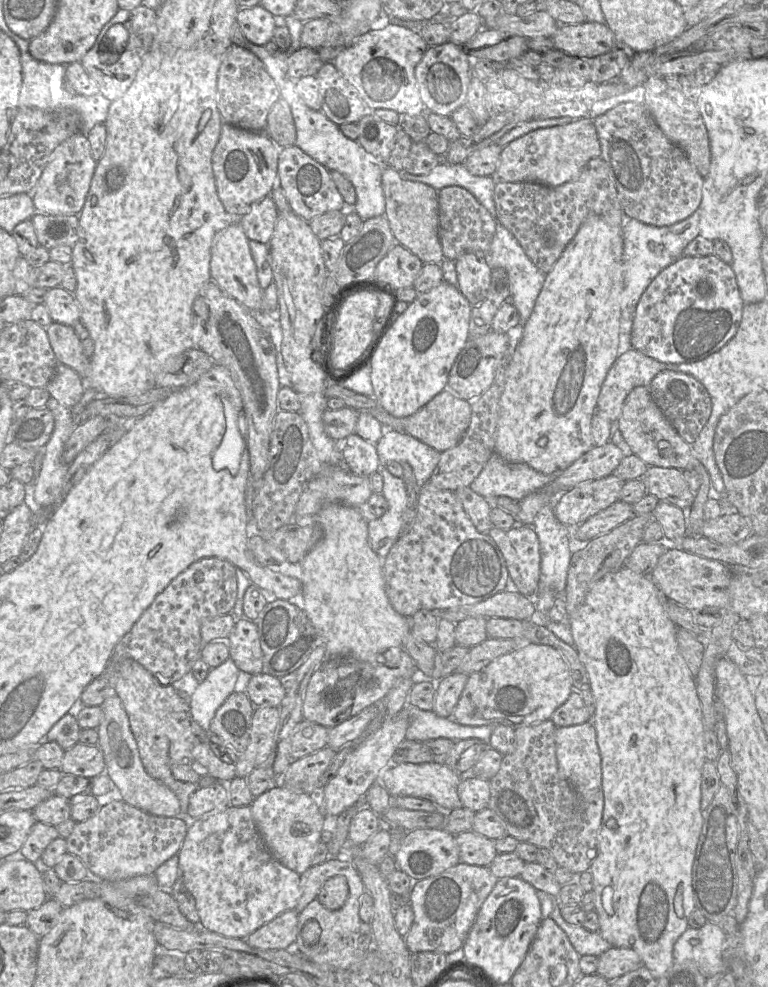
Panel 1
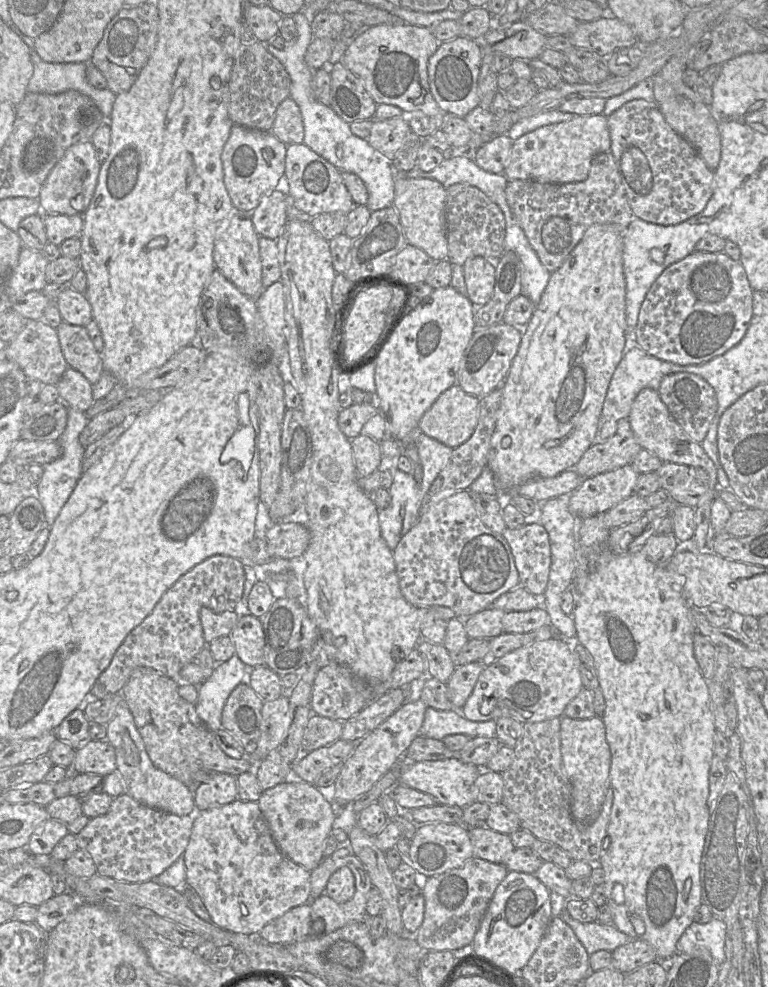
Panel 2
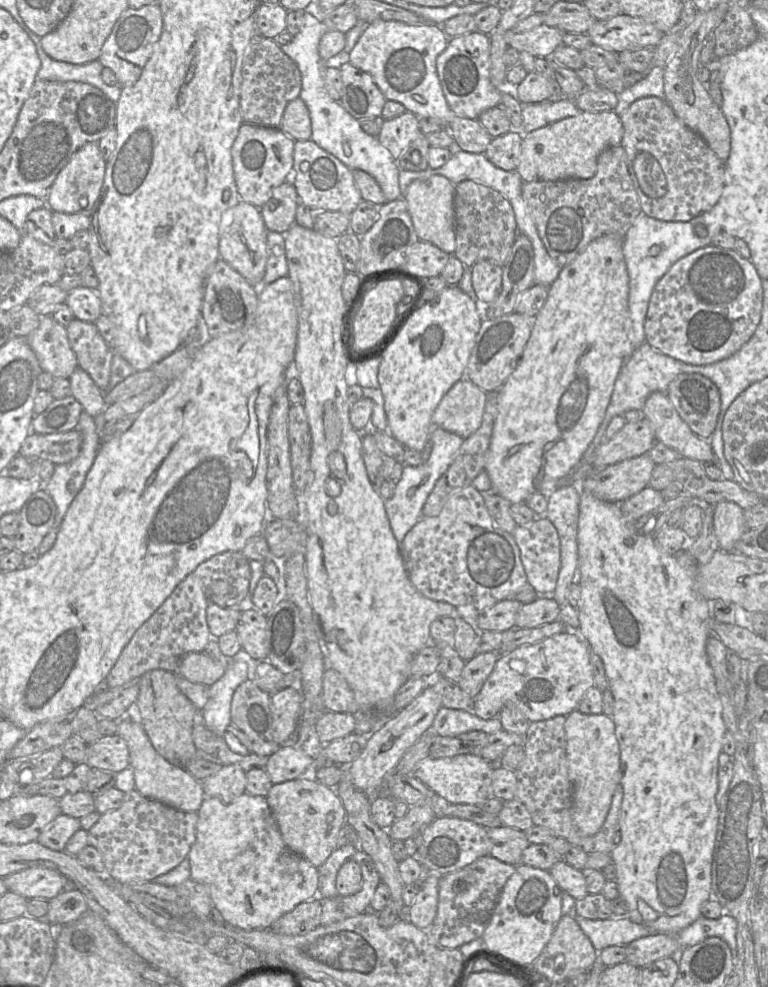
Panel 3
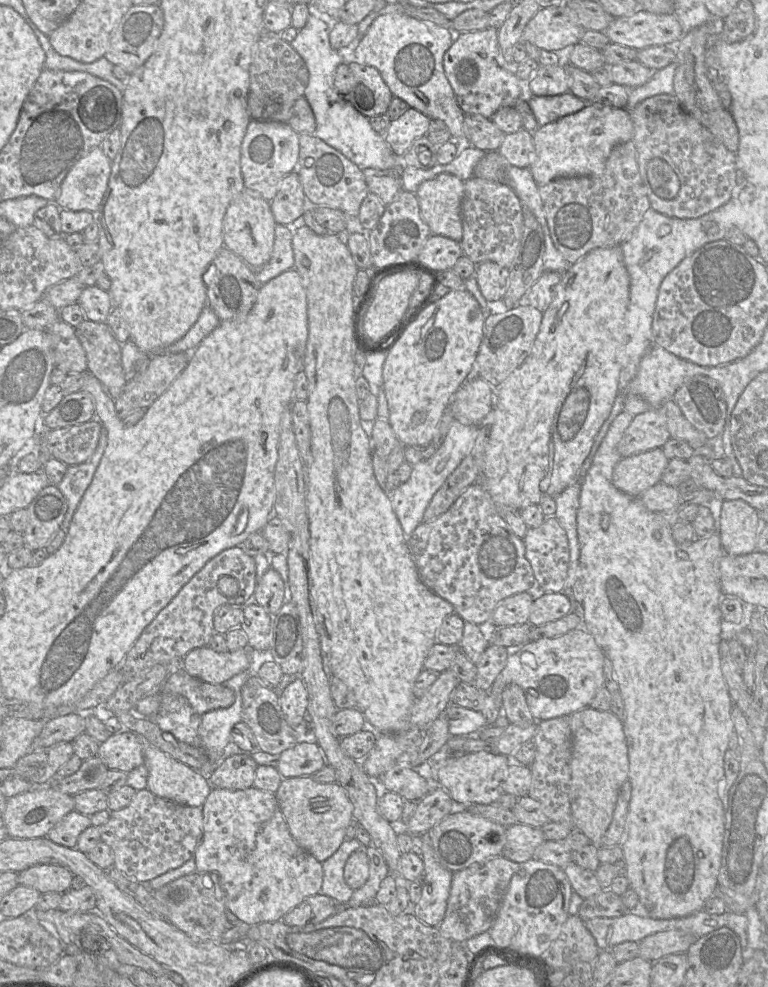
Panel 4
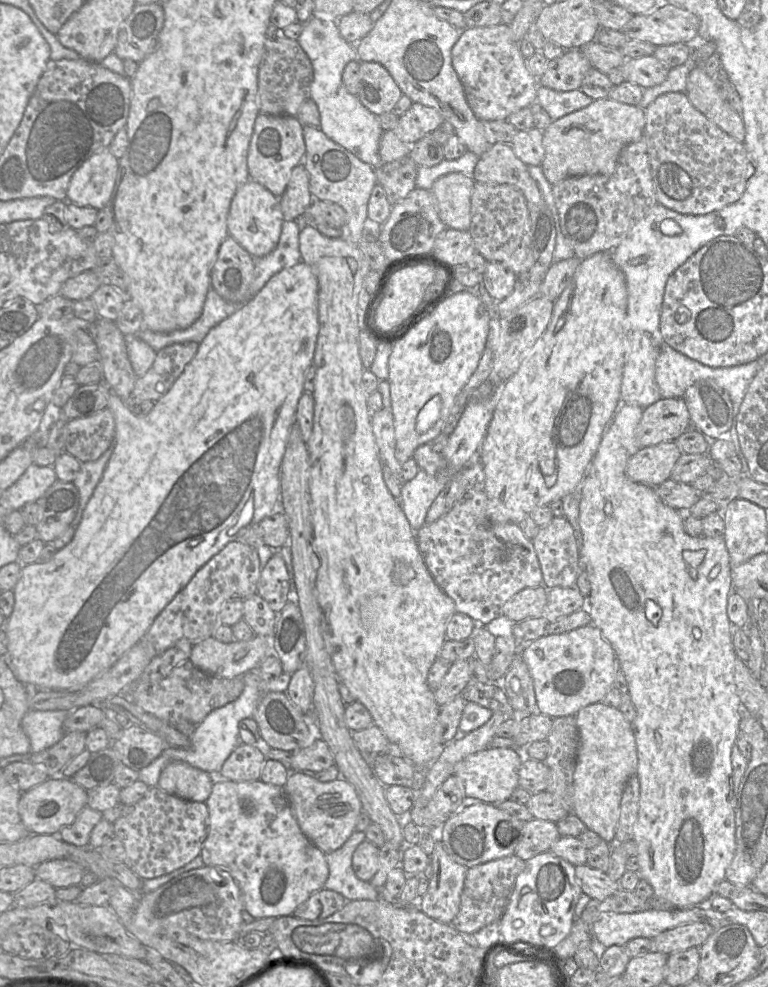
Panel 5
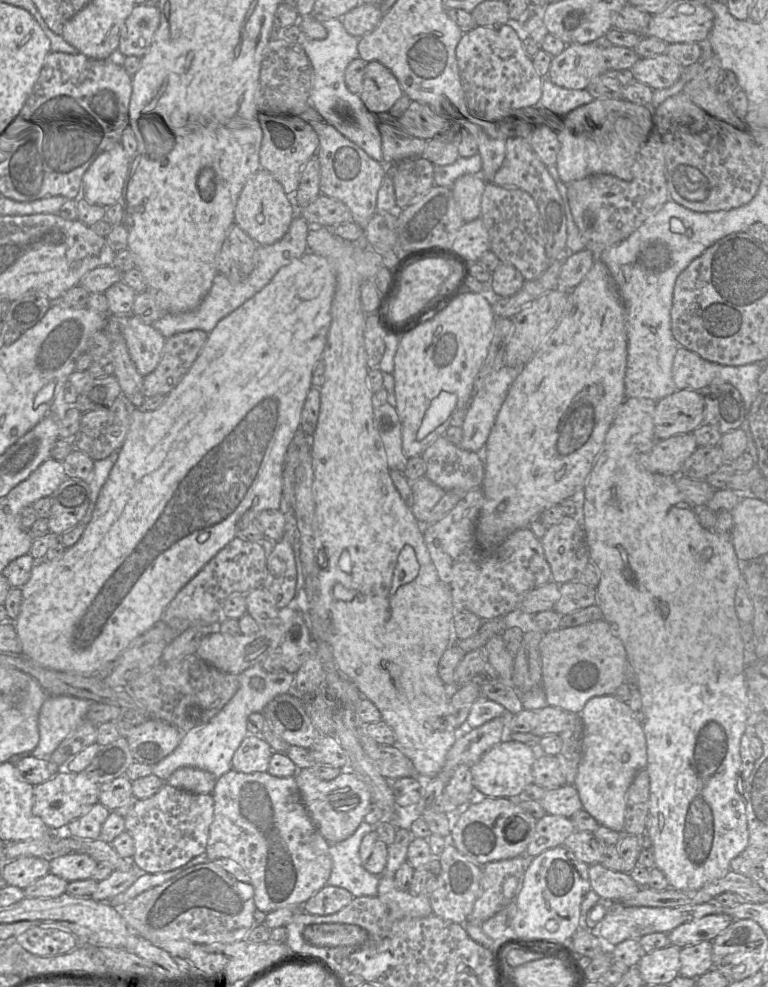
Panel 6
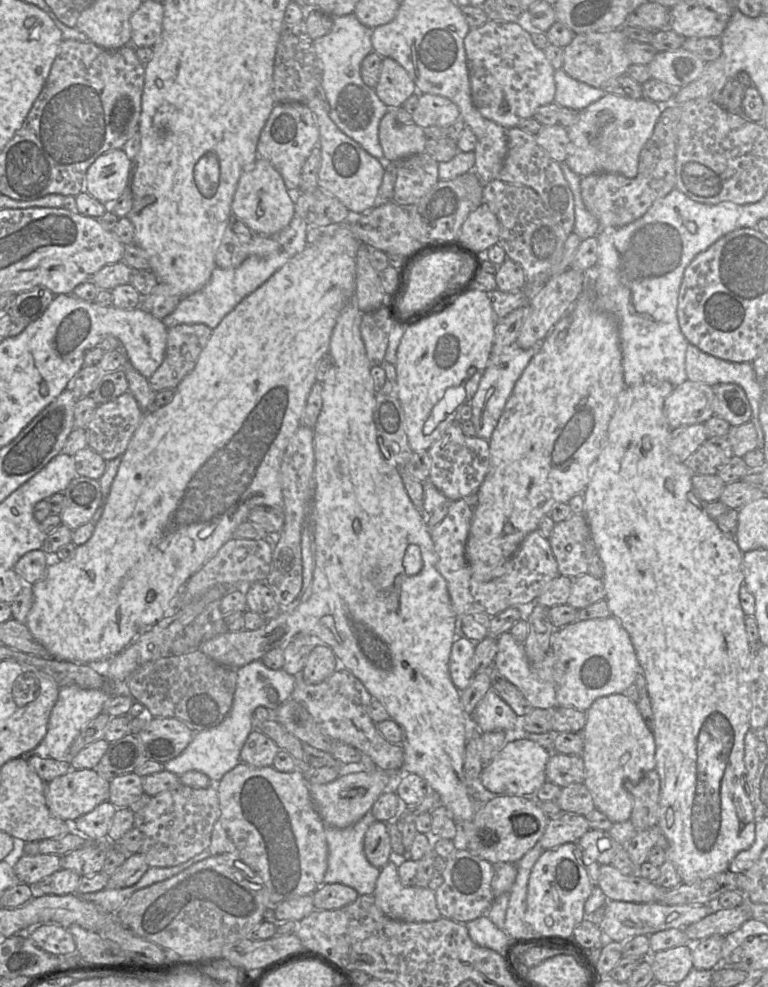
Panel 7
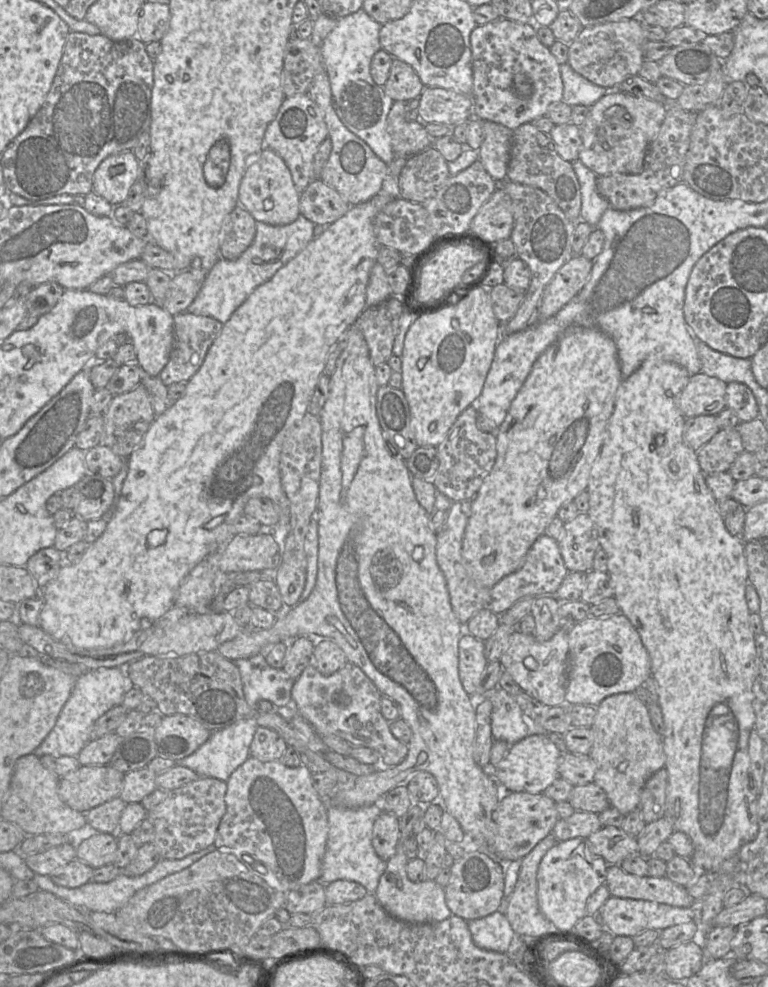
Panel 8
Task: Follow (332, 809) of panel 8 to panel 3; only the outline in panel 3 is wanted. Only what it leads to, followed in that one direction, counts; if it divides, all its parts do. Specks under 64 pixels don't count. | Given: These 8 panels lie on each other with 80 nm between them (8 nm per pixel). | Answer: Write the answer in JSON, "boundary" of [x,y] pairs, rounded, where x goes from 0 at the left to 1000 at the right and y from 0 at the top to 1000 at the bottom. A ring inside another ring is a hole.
{"boundary":[[[448,856],[438,859],[424,872],[415,877],[415,896],[414,907],[415,910],[432,910],[440,908],[438,901],[438,888],[443,878],[451,871],[457,871],[457,867],[466,863],[461,856]]]}

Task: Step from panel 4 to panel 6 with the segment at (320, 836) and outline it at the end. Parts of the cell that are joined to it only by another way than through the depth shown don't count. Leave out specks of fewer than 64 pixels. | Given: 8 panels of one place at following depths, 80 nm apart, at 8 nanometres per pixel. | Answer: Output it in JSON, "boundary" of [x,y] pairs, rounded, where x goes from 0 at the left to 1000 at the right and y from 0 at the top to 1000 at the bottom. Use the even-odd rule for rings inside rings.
{"boundary":[[[389,779],[383,787],[404,829],[428,855],[454,849],[471,834],[484,815],[477,794],[454,780],[447,780],[430,791],[415,789],[404,779]]]}

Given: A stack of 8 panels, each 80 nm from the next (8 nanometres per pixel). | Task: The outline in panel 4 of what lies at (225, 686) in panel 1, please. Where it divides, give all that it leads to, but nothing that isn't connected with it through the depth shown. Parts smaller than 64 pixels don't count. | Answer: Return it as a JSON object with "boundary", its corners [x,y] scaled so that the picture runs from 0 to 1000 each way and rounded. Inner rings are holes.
{"boundary":[[[323,679],[305,684],[292,692],[306,702],[306,710],[297,716],[266,722],[262,725],[259,747],[262,758],[268,763],[275,776],[281,776],[299,760],[303,736],[315,729],[314,697],[324,687]]]}

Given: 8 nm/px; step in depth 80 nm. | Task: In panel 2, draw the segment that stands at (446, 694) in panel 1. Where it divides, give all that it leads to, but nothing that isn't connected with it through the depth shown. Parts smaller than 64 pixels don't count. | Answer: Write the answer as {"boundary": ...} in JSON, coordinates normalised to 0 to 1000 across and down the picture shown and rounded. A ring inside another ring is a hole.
{"boundary":[[[617,670],[607,674],[594,676],[591,682],[581,691],[583,695],[583,707],[592,716],[589,719],[598,719],[602,717],[613,704],[624,684],[633,676],[634,675],[628,670]]]}

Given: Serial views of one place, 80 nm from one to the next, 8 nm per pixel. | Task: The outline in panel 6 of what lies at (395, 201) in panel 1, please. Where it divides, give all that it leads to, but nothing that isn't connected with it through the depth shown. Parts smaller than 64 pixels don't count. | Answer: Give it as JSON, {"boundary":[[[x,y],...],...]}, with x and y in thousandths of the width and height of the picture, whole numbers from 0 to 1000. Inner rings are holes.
{"boundary":[[[624,176],[598,179],[587,188],[604,225],[625,220],[626,201],[634,183]]]}

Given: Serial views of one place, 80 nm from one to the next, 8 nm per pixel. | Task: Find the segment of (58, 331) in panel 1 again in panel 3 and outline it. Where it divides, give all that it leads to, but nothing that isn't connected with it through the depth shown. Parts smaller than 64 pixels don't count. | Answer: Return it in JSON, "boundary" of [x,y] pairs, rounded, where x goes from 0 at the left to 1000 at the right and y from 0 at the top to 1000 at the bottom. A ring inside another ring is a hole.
{"boundary":[[[96,323],[86,334],[102,372],[112,376],[133,396],[141,396],[148,357],[126,330],[121,326]]]}

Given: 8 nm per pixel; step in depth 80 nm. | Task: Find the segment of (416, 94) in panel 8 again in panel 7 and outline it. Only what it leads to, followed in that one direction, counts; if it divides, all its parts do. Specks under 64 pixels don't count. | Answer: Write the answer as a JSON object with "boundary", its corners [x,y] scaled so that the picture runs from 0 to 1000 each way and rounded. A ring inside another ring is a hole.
{"boundary":[[[499,59],[491,87],[492,99],[507,109],[522,109],[525,104],[543,93],[540,83],[531,73],[513,60]]]}

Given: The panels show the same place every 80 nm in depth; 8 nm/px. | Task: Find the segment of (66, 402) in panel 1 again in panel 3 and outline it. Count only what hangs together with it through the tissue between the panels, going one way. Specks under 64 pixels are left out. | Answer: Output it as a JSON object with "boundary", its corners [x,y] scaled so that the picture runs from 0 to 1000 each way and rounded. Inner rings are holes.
{"boundary":[[[100,372],[89,384],[92,401],[104,407],[111,417],[124,424],[137,415],[135,397],[112,376]]]}

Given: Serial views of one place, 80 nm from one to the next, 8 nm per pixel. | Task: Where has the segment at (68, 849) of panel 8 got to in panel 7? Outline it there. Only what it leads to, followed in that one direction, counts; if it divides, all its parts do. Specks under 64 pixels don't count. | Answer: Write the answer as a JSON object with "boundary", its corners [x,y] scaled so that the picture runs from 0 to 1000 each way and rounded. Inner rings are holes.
{"boundary":[[[72,865],[30,866],[17,881],[26,895],[40,897],[79,880],[78,871]]]}

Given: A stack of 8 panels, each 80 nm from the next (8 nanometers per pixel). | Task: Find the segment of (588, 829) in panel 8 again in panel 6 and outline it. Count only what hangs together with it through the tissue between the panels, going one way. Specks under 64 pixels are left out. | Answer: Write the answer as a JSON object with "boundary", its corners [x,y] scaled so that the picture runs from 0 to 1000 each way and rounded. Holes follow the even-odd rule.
{"boundary":[[[711,825],[699,831],[694,849],[682,865],[695,869],[710,861],[732,856],[746,843],[749,841],[741,829]]]}

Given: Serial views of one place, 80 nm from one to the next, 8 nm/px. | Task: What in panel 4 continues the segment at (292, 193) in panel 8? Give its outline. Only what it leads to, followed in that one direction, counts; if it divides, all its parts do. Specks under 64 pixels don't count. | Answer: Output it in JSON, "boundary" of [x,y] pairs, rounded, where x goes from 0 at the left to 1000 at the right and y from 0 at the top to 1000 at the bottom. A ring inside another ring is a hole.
{"boundary":[[[318,191],[298,207],[290,221],[290,249],[310,258],[326,272],[336,274],[352,262],[361,226],[352,205],[337,196]]]}

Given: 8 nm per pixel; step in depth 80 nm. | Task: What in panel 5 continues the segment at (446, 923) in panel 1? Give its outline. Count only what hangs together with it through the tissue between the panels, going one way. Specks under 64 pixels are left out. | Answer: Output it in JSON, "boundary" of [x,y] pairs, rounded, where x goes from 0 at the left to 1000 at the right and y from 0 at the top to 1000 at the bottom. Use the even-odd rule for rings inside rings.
{"boundary":[[[664,866],[609,879],[600,906],[599,921],[587,937],[600,946],[616,946],[626,940],[650,933],[668,904],[673,888],[685,872]]]}

